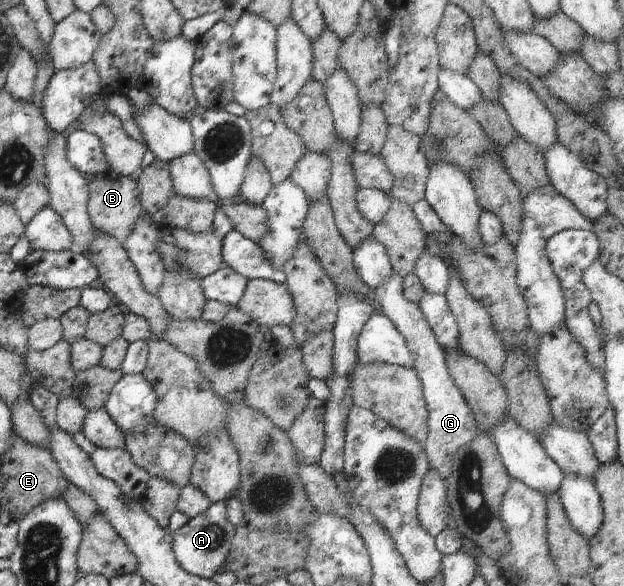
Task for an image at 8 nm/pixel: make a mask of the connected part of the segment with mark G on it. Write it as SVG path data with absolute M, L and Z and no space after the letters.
M393 270L389 279L380 288L374 290L375 299L379 302L381 314L386 315L394 323L414 355L414 369L421 380L429 414L427 420L429 431L423 449L430 468L436 469L436 472L447 480L452 474L457 450L464 445L469 445L477 437L478 428L468 403L449 375L443 348L430 330L420 307L406 300L403 295L402 281L403 276Z

